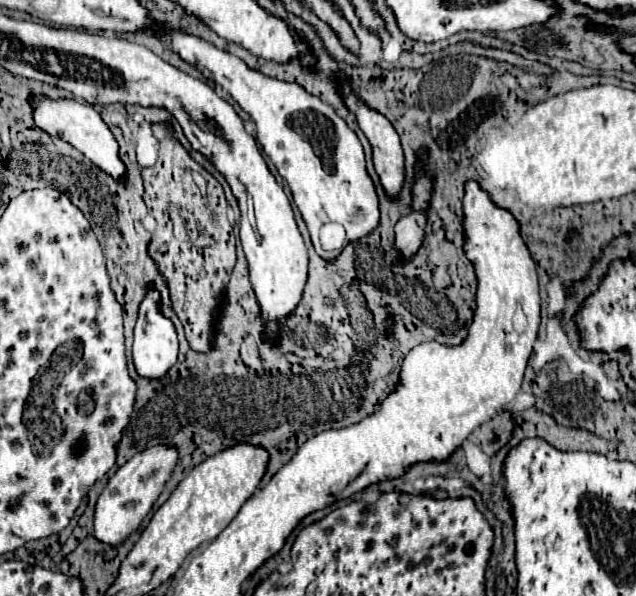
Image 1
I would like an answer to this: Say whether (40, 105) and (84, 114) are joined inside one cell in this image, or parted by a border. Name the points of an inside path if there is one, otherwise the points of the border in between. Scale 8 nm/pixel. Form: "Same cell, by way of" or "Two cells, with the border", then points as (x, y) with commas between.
Same cell, by way of (62, 109)

